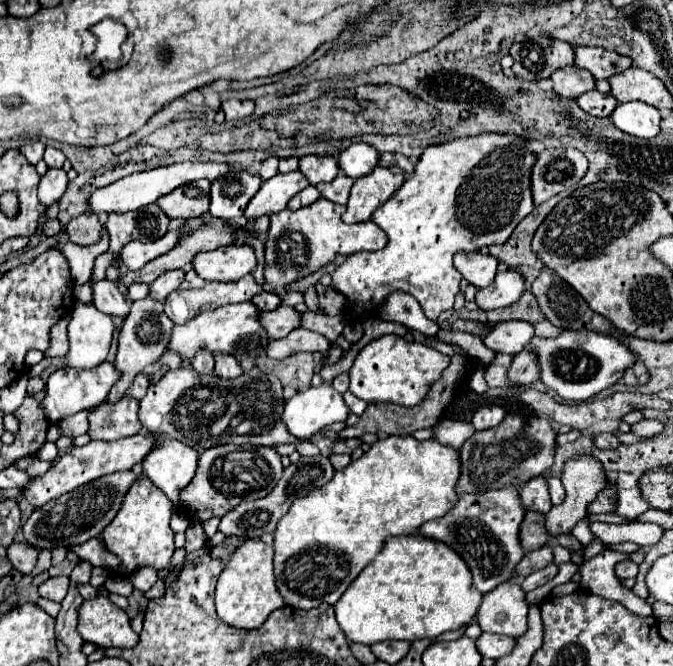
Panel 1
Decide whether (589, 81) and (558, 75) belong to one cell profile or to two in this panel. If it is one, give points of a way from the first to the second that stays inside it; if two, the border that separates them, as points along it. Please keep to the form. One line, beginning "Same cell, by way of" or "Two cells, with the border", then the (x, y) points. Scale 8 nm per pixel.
Same cell, by way of (587, 83)

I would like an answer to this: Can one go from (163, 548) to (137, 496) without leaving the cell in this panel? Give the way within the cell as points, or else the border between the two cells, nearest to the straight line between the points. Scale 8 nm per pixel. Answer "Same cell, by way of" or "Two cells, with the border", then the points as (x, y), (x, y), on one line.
Same cell, by way of (145, 525)

